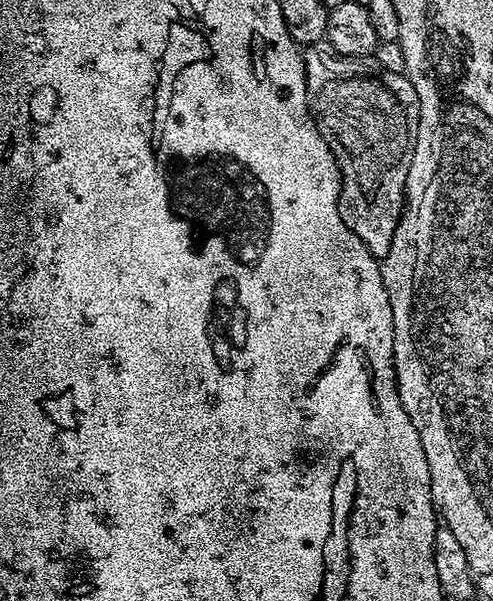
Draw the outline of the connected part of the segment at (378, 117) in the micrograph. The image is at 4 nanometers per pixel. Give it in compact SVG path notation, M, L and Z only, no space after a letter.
M312 45L303 52L308 109L340 167L338 209L342 221L362 241L362 245L370 249L375 259L383 261L386 253L390 253L390 245L404 213L408 170L418 141L420 98L405 74L390 73L375 61L351 59L349 55L337 55L331 49L320 49Z

